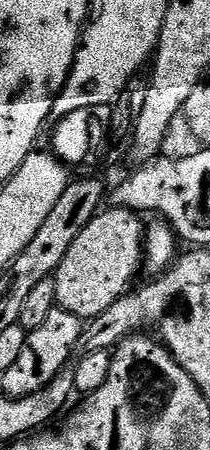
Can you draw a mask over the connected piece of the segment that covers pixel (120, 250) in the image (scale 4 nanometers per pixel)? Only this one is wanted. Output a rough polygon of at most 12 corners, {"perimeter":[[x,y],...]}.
{"perimeter":[[101,210],[54,280],[55,306],[91,321],[133,286],[144,229]]}

